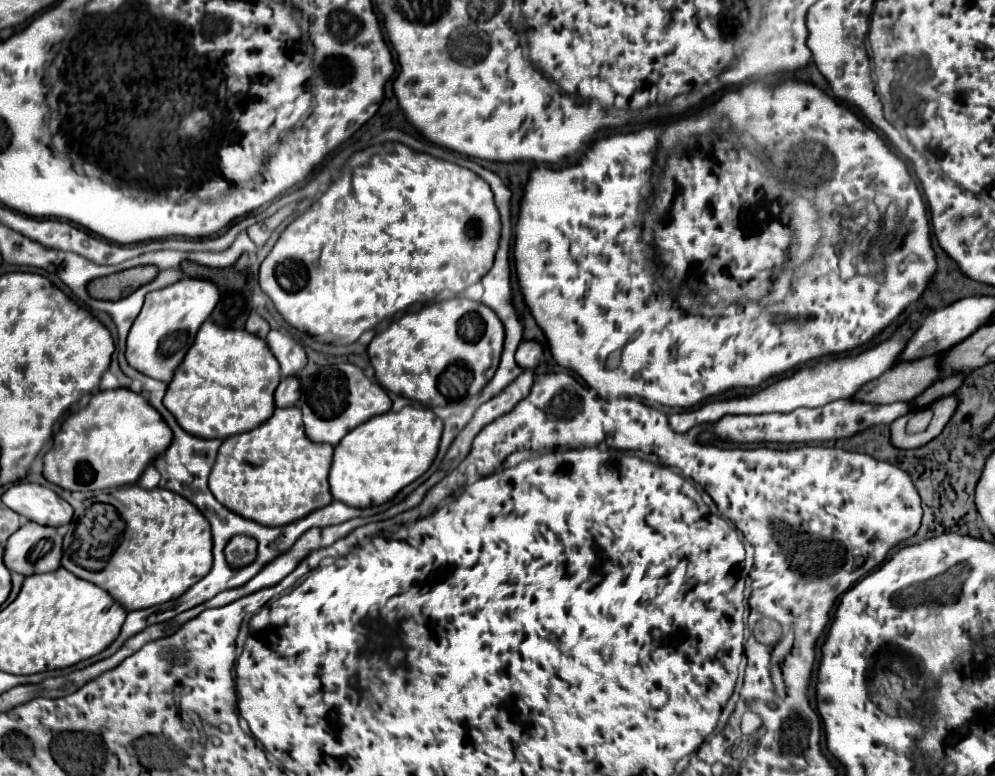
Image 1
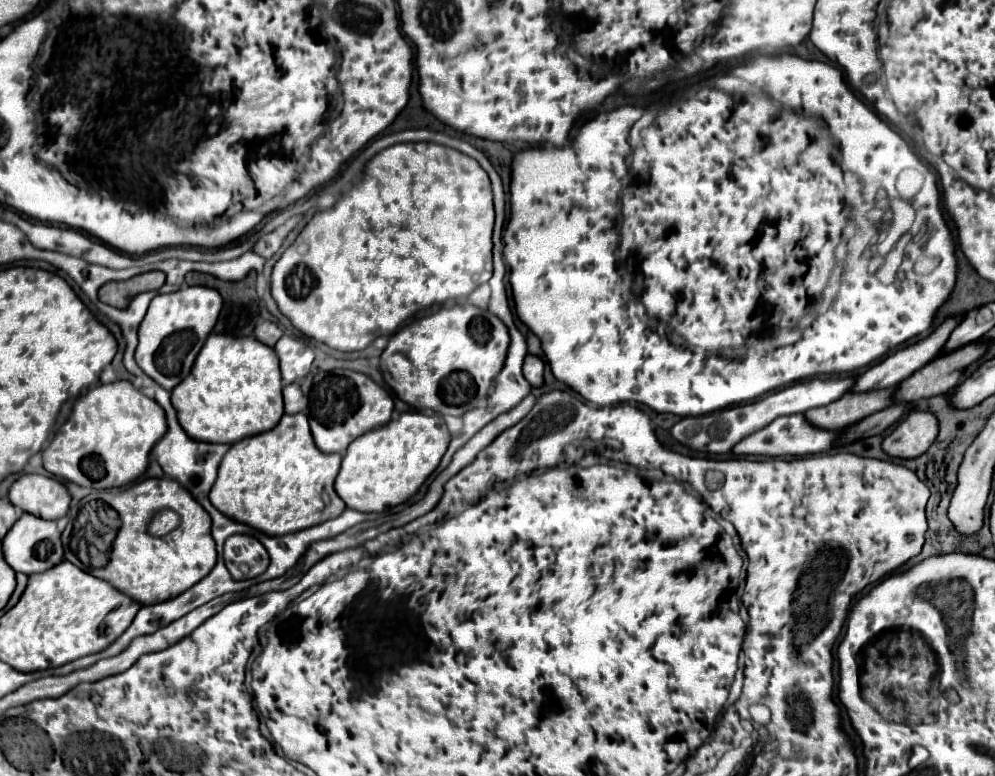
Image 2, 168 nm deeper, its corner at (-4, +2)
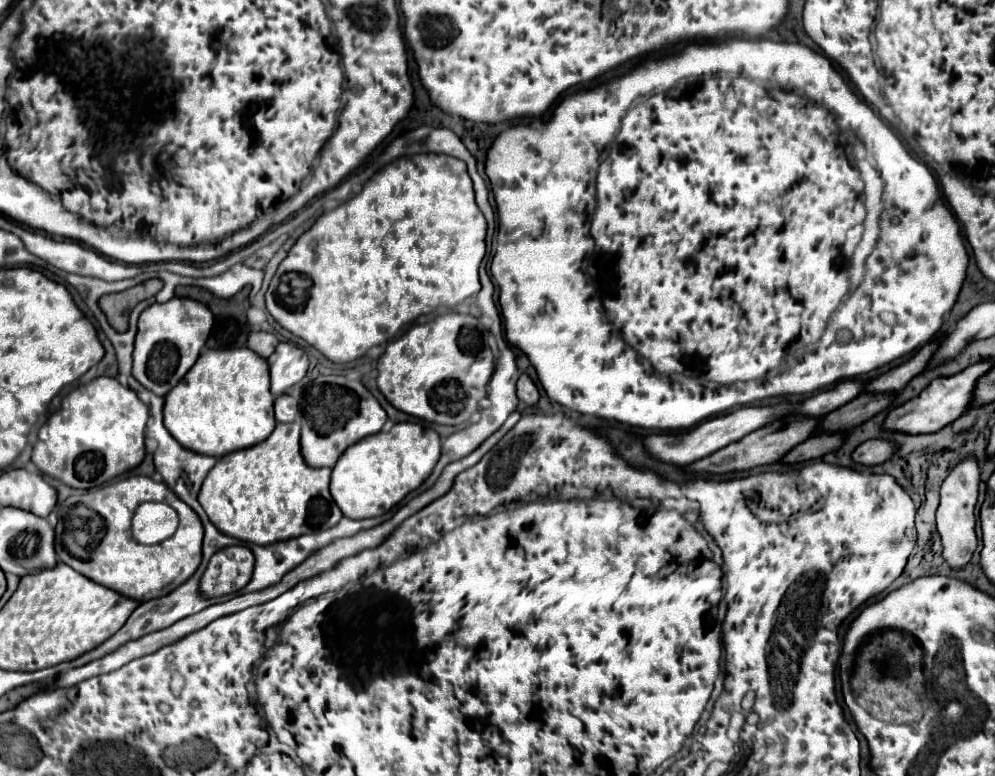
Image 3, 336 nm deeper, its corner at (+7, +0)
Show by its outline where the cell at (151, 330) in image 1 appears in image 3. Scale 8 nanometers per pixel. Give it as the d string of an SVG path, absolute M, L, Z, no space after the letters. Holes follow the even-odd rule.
M173 298L165 304L153 304L139 316L139 330L133 352L133 376L153 394L165 396L197 362L213 328L213 314L207 306L189 300Z

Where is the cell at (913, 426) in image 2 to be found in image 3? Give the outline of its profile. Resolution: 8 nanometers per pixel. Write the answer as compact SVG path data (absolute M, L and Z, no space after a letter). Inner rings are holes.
M867 440L855 448L855 452L851 454L851 460L863 466L875 466L889 460L889 456L893 456L893 450L895 450L893 446L895 444L889 444L887 440Z

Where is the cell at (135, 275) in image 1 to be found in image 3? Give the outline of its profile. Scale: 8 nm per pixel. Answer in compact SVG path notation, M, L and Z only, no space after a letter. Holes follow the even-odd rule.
M147 280L135 288L129 288L125 292L119 294L109 294L103 296L99 300L99 306L103 310L103 314L107 316L109 324L117 330L117 332L125 332L129 326L129 312L141 302L147 300L151 296L155 296L159 290L163 288L161 280Z

